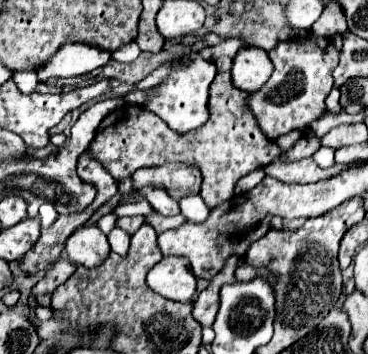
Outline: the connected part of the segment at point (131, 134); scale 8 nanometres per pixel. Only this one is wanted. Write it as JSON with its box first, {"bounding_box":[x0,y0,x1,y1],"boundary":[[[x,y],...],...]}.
{"bounding_box":[89,73,321,209],"boundary":[[[217,73],[215,81],[211,83],[211,97],[209,97],[211,117],[207,125],[203,125],[201,129],[195,129],[179,137],[179,133],[171,133],[171,129],[153,113],[139,109],[139,105],[123,105],[121,109],[113,111],[101,121],[89,149],[95,155],[95,159],[115,177],[115,181],[131,177],[141,167],[159,167],[169,161],[193,163],[201,169],[203,175],[199,195],[203,197],[209,209],[215,209],[217,205],[233,199],[235,183],[247,173],[271,165],[277,159],[293,163],[311,157],[321,147],[319,137],[307,135],[301,137],[289,151],[281,151],[275,145],[275,141],[267,141],[267,137],[259,133],[255,119],[247,115],[247,107],[243,105],[245,99],[247,93],[233,87],[229,73]]]}

